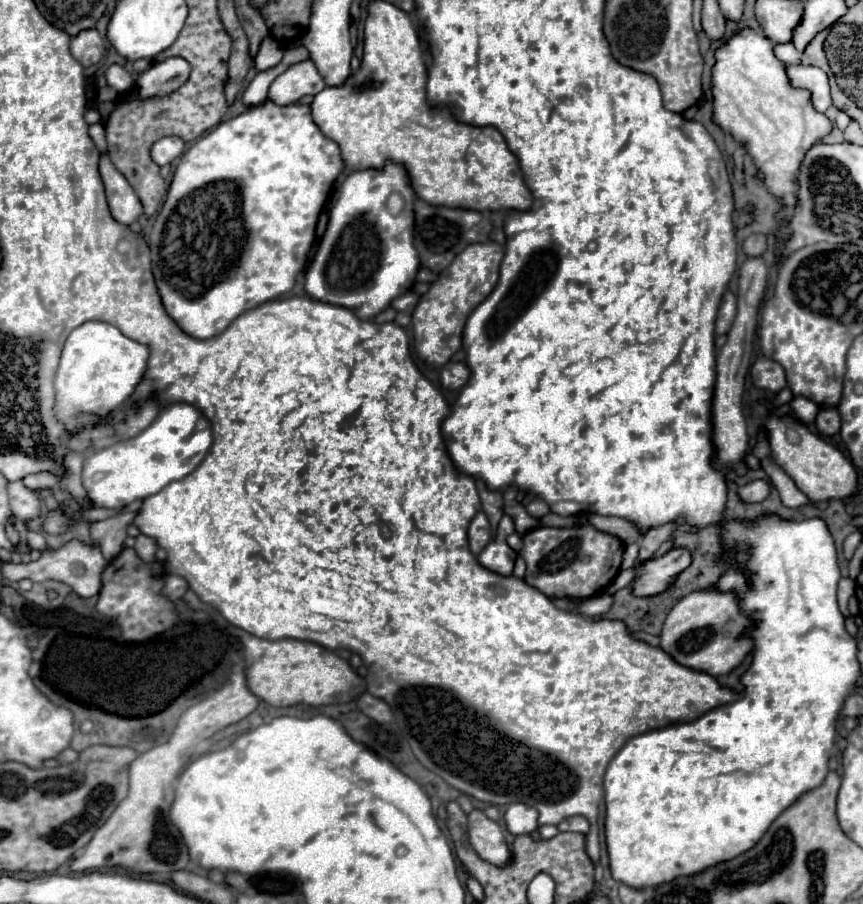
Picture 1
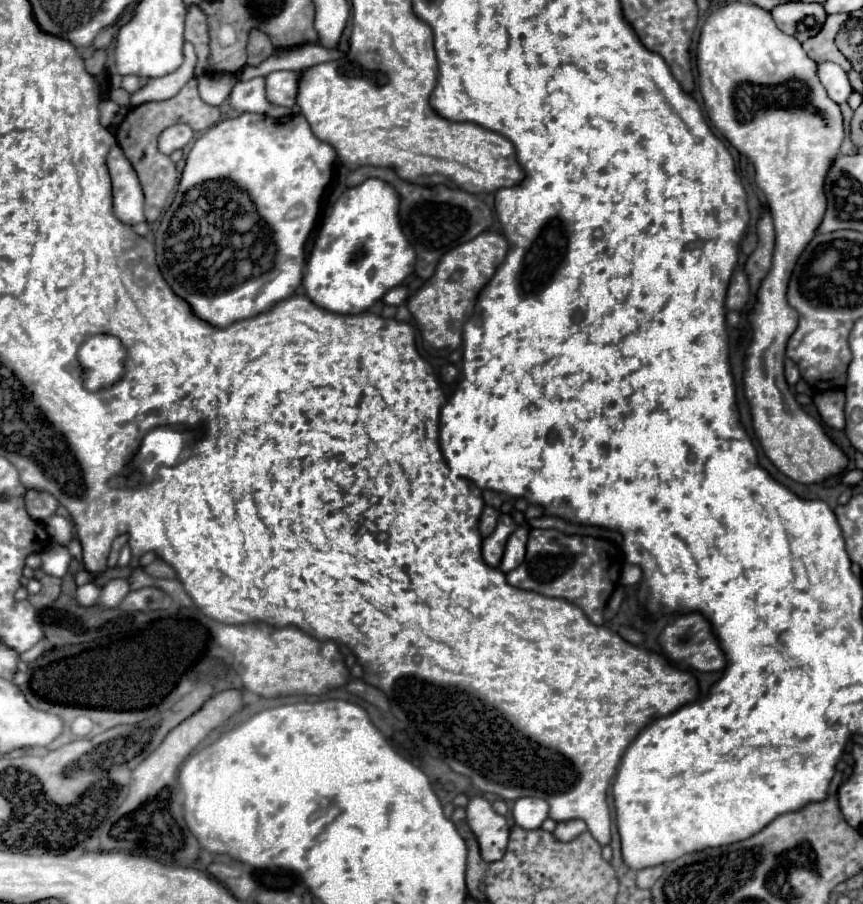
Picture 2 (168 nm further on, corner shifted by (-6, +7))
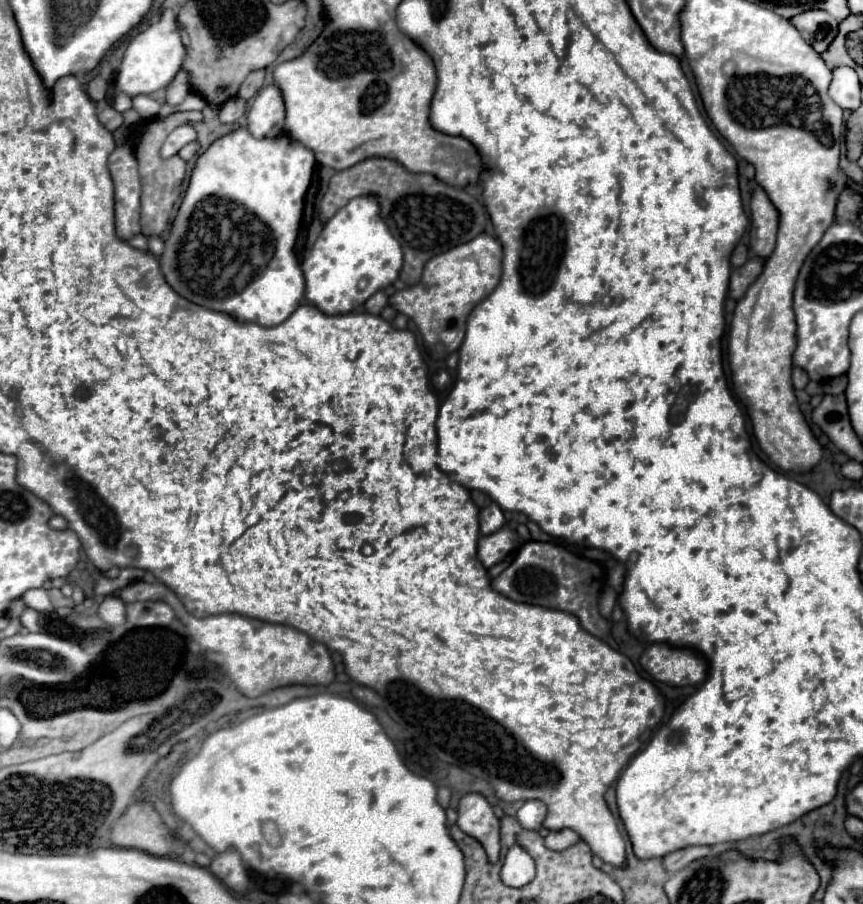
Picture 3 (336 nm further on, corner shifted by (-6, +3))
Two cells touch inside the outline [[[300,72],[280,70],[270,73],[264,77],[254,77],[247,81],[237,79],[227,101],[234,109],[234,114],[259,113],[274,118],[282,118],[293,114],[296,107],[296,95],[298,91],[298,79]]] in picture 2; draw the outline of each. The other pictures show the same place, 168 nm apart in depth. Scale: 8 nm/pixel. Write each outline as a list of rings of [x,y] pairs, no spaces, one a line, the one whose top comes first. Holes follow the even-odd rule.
[[[290,70],[274,71],[265,77],[266,99],[274,106],[296,107],[298,79],[300,72]]]
[[[254,77],[247,81],[237,79],[227,101],[227,105],[234,109],[234,114],[259,113],[274,118],[282,118],[293,114],[291,108],[274,106],[266,99],[266,87],[264,77]]]

